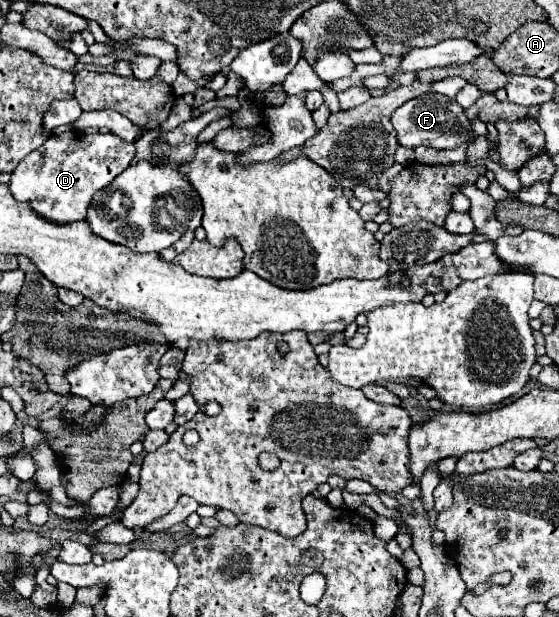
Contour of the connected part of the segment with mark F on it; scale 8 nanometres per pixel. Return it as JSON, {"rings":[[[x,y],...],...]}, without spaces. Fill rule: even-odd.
{"rings":[[[436,92],[418,96],[396,108],[396,112],[392,112],[392,126],[398,132],[400,144],[408,148],[428,146],[434,150],[452,150],[458,146],[468,146],[476,138],[472,136],[472,122],[468,122],[468,116],[464,116],[464,108],[456,100]]]}

